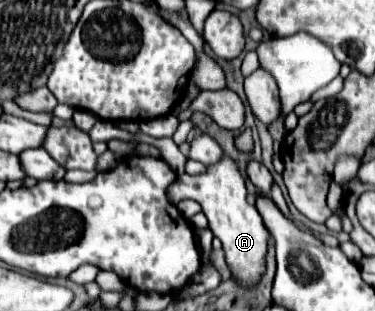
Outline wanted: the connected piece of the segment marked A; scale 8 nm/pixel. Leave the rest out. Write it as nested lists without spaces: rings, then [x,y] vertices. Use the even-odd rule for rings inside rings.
[[[224,156],[214,166],[208,166],[208,172],[200,176],[190,176],[190,174],[178,176],[176,182],[168,188],[168,198],[172,198],[174,204],[178,204],[184,198],[192,198],[202,206],[202,212],[206,214],[210,224],[208,228],[222,242],[226,264],[232,272],[232,280],[238,286],[252,288],[256,286],[256,282],[260,282],[260,274],[264,274],[264,254],[268,252],[270,234],[256,206],[246,202],[244,178],[228,156]]]

